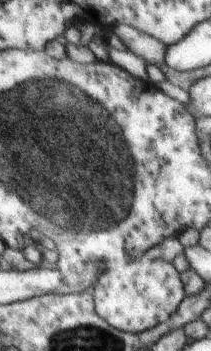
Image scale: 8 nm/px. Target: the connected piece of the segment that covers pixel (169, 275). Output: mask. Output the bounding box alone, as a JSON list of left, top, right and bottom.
[93,259,186,333]

